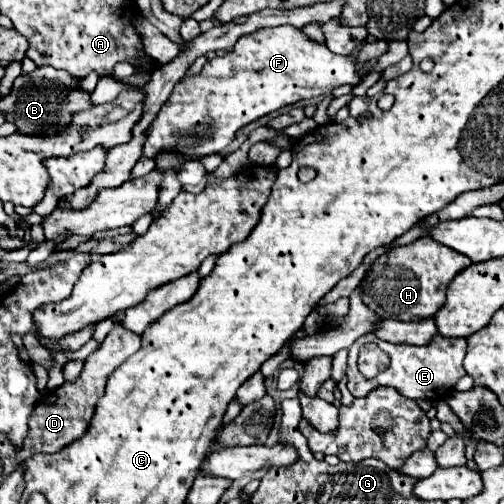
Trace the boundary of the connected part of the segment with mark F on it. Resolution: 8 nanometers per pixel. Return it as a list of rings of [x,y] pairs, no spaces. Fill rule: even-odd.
[[[293,26],[257,30],[237,40],[233,52],[215,56],[205,62],[199,74],[185,76],[175,84],[169,100],[145,130],[141,156],[155,158],[161,152],[181,152],[185,158],[201,158],[217,154],[233,142],[239,128],[283,106],[327,96],[343,84],[355,86],[363,80],[363,72],[375,64],[377,60],[369,60],[361,68],[357,58],[337,56]]]

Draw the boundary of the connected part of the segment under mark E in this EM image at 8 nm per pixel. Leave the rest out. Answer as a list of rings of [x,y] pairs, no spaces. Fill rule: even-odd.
[[[365,334],[361,338],[355,340],[355,344],[349,348],[349,364],[347,364],[347,388],[355,398],[367,396],[369,390],[375,390],[379,386],[387,386],[387,388],[395,388],[399,394],[403,394],[405,398],[411,400],[439,400],[441,396],[445,396],[449,390],[453,390],[453,386],[457,384],[459,378],[465,376],[465,368],[463,368],[463,358],[465,358],[465,350],[467,350],[467,342],[465,338],[445,338],[445,336],[435,336],[433,342],[429,346],[411,346],[411,344],[389,344],[379,340],[373,334]],[[365,342],[375,342],[379,344],[381,350],[385,350],[391,356],[391,364],[389,368],[375,376],[375,378],[365,378],[358,370],[357,354],[359,348]]]

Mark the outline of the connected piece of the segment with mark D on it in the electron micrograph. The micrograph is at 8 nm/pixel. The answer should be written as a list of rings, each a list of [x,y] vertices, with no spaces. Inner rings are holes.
[[[121,322],[115,324],[115,328],[107,334],[101,348],[85,360],[85,366],[83,366],[79,378],[75,382],[67,382],[61,388],[53,390],[55,392],[53,396],[43,396],[39,400],[39,404],[35,406],[35,410],[29,418],[29,434],[27,434],[25,444],[19,452],[19,462],[27,460],[37,452],[59,452],[61,448],[65,448],[73,440],[81,438],[89,426],[93,412],[95,412],[97,400],[105,392],[105,384],[107,384],[109,374],[115,368],[119,368],[119,364],[123,364],[129,356],[133,356],[139,350],[139,346],[141,346],[141,336],[137,336],[135,332],[129,332],[127,328],[121,328]],[[57,392],[73,392],[73,396],[71,394],[57,394]]]

